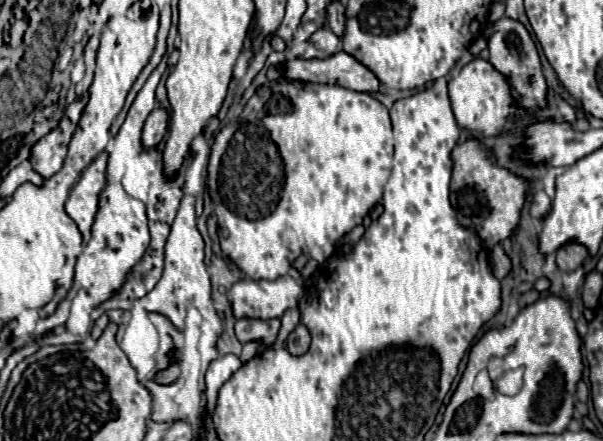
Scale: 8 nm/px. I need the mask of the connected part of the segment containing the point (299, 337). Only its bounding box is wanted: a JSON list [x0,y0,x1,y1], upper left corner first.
[287,324,311,356]

